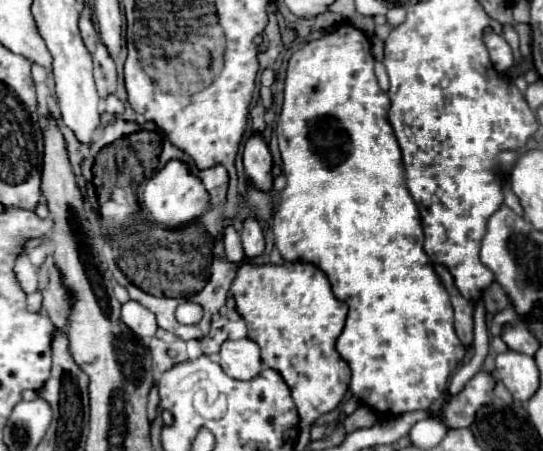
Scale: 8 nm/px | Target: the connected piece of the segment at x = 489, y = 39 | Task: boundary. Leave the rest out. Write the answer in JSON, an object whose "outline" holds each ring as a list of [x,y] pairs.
{"outline":[[[490,27],[484,29],[484,43],[488,47],[488,53],[490,53],[490,59],[496,67],[496,71],[504,73],[508,71],[512,65],[514,65],[514,57],[512,57],[512,49],[510,45],[504,41],[502,35],[494,33]]]}

